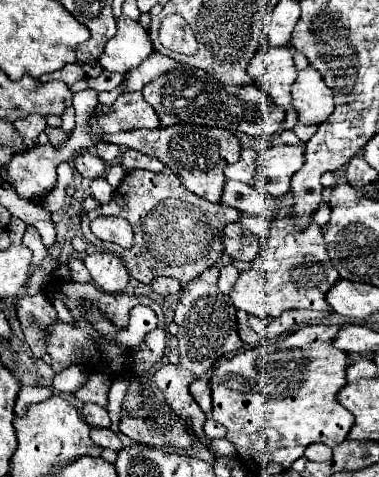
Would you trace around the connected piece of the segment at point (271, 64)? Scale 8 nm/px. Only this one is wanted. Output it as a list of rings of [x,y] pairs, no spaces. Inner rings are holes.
[[[261,45],[255,53],[255,57],[247,65],[247,73],[253,77],[253,81],[265,89],[271,99],[285,107],[285,127],[295,127],[295,109],[291,107],[291,85],[297,79],[297,69],[293,61],[291,47],[273,47],[273,45]]]

